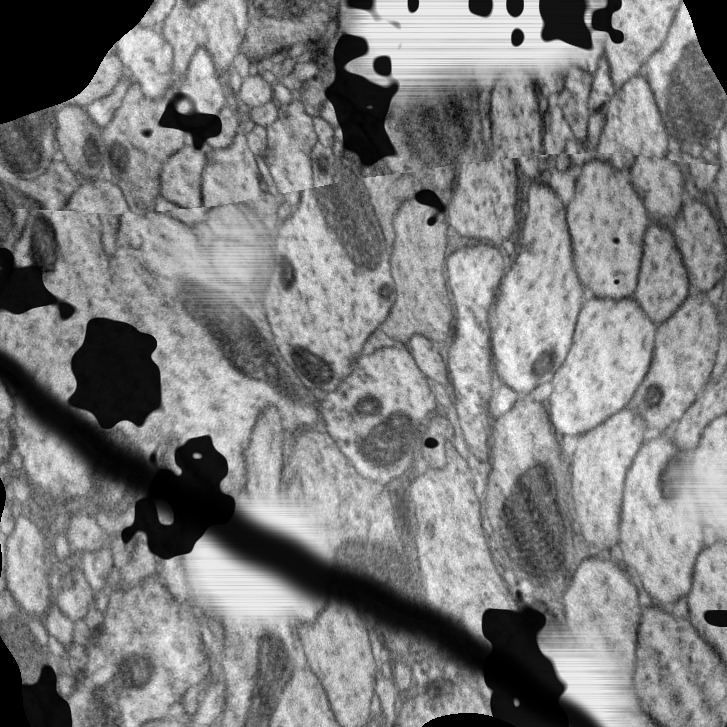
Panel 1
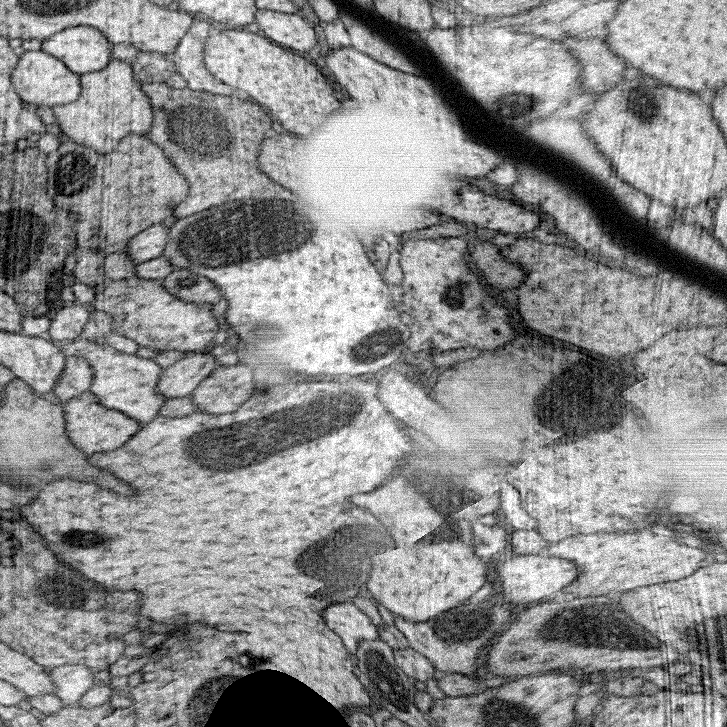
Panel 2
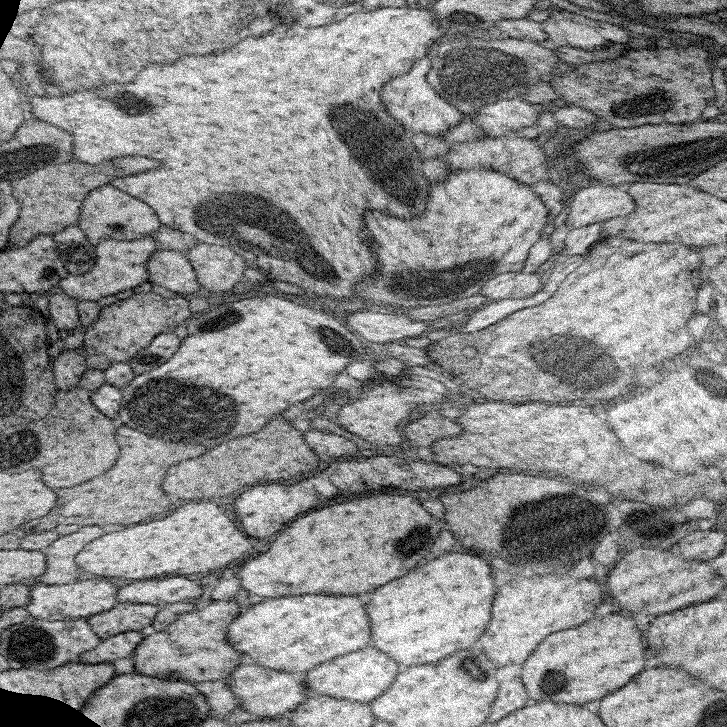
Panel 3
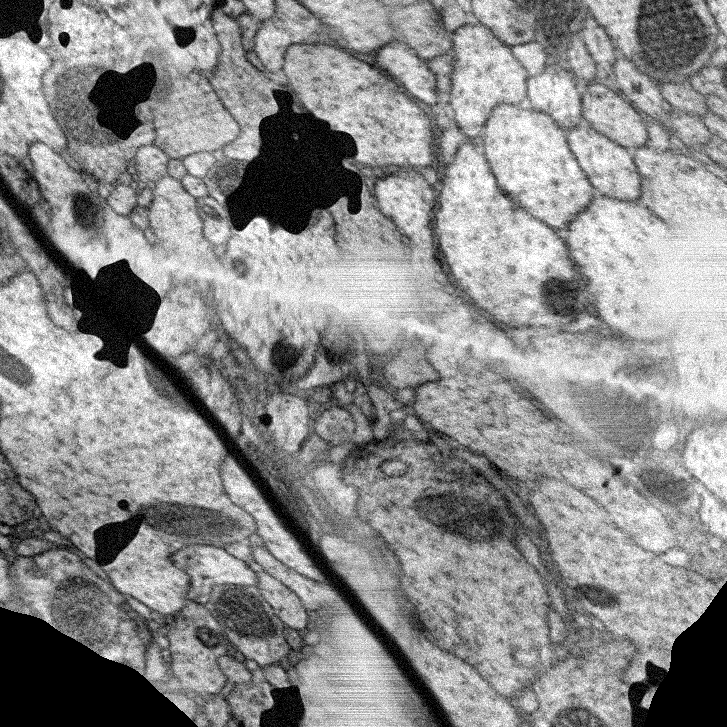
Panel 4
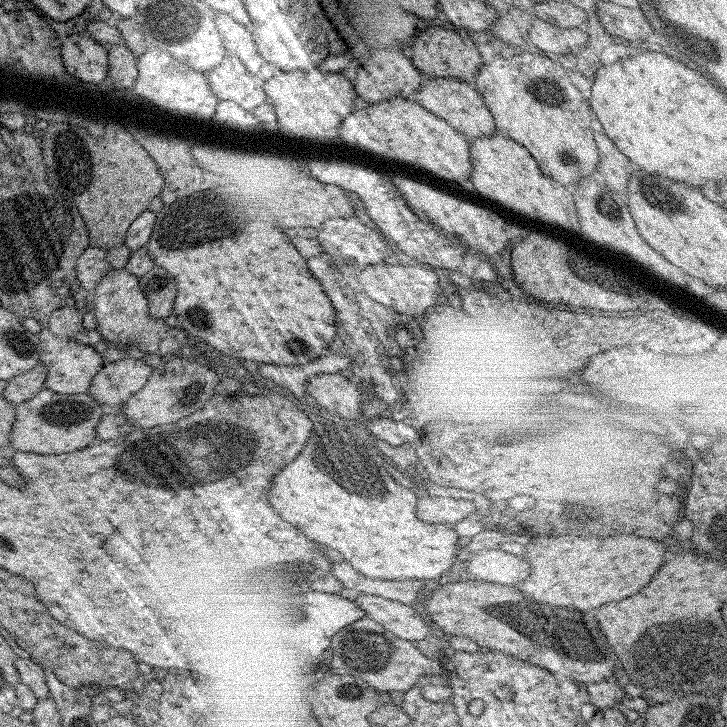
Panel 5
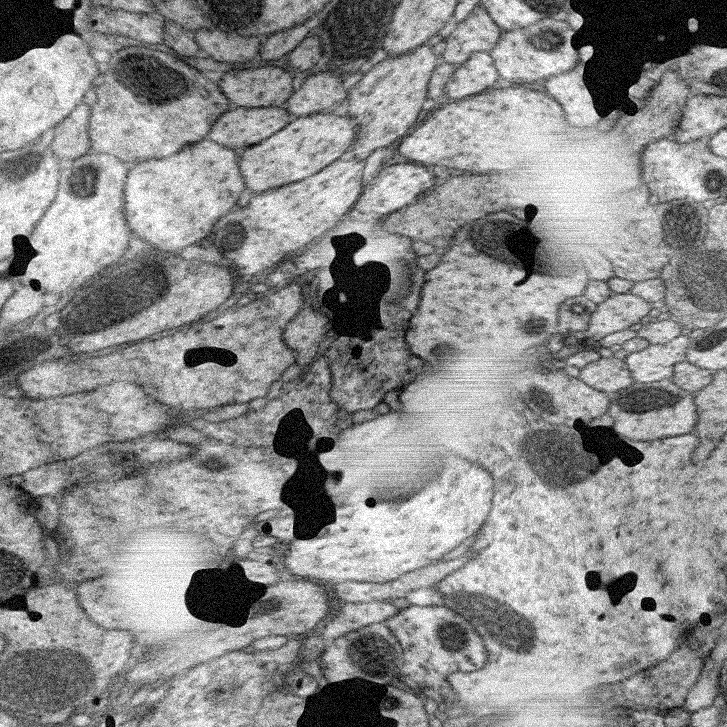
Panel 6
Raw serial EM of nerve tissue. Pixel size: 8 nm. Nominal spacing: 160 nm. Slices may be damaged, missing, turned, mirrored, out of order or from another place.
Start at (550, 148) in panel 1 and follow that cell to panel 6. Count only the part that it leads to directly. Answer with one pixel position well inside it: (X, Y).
(475, 78)

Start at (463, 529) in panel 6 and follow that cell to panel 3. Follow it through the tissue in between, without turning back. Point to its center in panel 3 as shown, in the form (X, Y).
(462, 243)

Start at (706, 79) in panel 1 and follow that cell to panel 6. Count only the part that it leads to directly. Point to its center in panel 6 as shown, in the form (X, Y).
(431, 0)

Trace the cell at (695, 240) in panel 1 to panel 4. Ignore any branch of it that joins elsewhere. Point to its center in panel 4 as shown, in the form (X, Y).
(607, 113)

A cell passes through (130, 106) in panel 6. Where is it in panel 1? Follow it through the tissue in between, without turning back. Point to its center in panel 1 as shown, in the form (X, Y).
(683, 356)

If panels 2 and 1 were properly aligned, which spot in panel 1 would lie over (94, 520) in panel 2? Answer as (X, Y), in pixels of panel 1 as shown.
(59, 219)

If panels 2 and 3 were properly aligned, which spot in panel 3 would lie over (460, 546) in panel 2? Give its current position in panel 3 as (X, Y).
(526, 250)

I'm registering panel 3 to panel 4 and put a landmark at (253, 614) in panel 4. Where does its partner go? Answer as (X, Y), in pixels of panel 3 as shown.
(476, 79)

